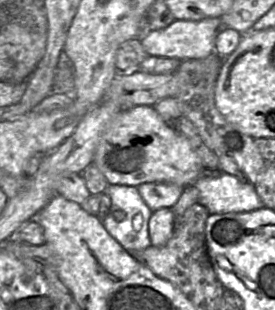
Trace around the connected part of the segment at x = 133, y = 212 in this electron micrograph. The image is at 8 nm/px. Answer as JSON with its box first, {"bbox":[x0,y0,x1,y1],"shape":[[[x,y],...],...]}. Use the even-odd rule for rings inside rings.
{"bbox":[102,184,152,252],"shape":[[[109,184],[104,192],[111,200],[110,213],[102,219],[102,224],[106,231],[128,252],[148,248],[151,245],[148,223],[152,211],[141,198],[137,187]],[[116,211],[123,211],[125,213],[124,220],[118,222],[115,219],[114,212]]]}

